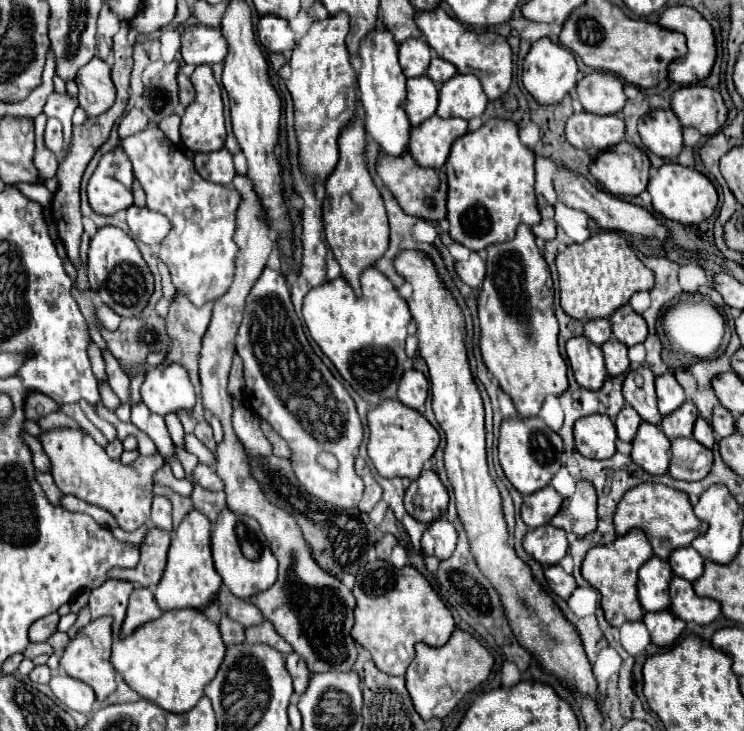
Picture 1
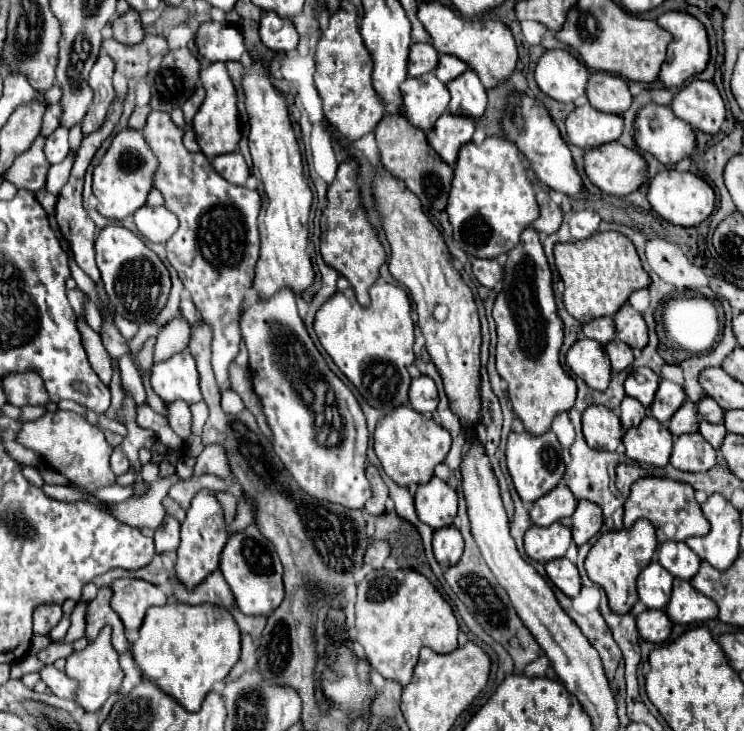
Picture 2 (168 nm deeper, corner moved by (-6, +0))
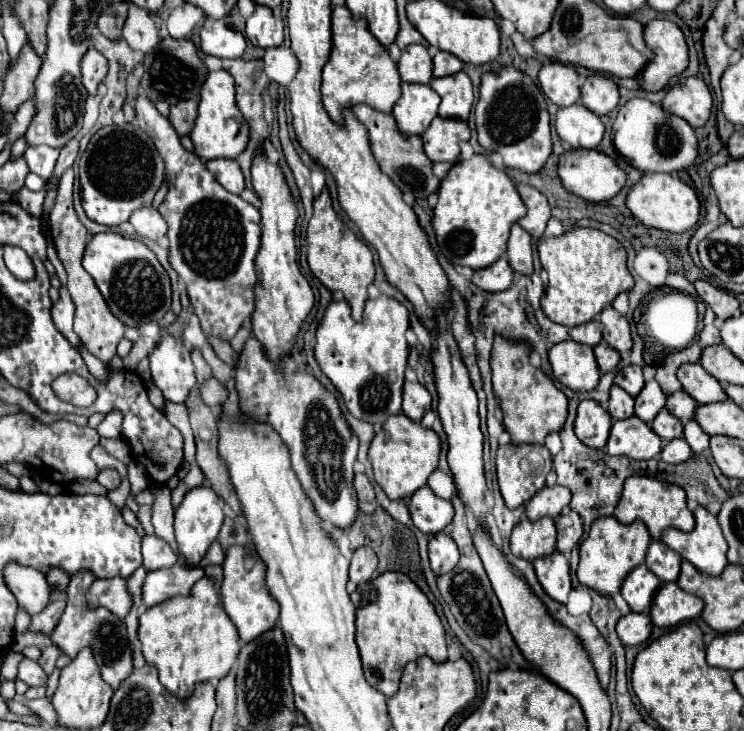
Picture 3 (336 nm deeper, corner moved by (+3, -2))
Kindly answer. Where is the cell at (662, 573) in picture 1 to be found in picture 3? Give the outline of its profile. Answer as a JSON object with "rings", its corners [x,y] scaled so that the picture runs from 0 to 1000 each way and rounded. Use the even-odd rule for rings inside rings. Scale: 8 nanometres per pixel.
{"rings":[[[862,772],[840,791],[835,802],[835,815],[845,826],[848,837],[872,837],[872,826],[878,824],[886,802],[888,793],[867,772]]]}

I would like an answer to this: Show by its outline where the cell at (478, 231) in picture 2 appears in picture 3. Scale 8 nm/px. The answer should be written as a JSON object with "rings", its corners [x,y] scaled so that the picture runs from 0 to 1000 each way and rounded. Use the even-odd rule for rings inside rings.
{"rings":[[[636,211],[630,219],[617,219],[614,224],[609,224],[609,230],[595,244],[587,265],[590,265],[590,276],[582,287],[582,312],[587,320],[587,334],[590,334],[593,345],[603,353],[606,361],[630,364],[636,369],[655,367],[657,361],[663,361],[665,356],[671,356],[679,347],[687,309],[698,298],[703,298],[708,290],[708,285],[695,263],[695,254],[687,249],[687,244],[676,233],[665,230],[657,222],[655,211]]]}

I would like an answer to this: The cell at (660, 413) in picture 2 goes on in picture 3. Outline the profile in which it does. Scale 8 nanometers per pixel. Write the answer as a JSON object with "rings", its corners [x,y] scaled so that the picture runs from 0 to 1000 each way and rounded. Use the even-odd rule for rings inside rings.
{"rings":[[[875,520],[867,525],[867,531],[859,536],[859,542],[853,544],[853,569],[867,575],[870,580],[875,580],[883,569],[883,564],[894,555],[897,542],[891,539],[888,528],[883,520]]]}

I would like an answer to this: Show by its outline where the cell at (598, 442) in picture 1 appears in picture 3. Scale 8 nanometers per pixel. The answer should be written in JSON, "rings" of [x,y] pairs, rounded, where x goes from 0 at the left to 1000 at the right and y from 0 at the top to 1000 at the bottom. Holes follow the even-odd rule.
{"rings":[[[786,547],[778,553],[773,594],[792,613],[810,613],[816,607],[821,588],[821,569],[800,547]]]}

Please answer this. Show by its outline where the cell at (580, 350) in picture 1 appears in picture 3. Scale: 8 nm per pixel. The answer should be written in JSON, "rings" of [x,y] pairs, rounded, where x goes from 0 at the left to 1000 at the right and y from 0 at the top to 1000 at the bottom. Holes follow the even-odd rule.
{"rings":[[[770,465],[751,468],[738,479],[738,495],[746,517],[767,534],[800,534],[808,517],[797,476]]]}

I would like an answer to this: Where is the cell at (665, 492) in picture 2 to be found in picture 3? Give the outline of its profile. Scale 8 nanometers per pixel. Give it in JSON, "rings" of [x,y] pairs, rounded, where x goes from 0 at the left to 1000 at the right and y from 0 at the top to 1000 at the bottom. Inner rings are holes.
{"rings":[[[845,651],[840,657],[835,684],[832,684],[824,706],[835,717],[848,717],[853,709],[864,711],[878,739],[886,739],[897,722],[910,722],[915,728],[929,728],[934,722],[931,700],[923,695],[921,670],[915,665],[894,662],[880,654],[870,654],[870,651]]]}

